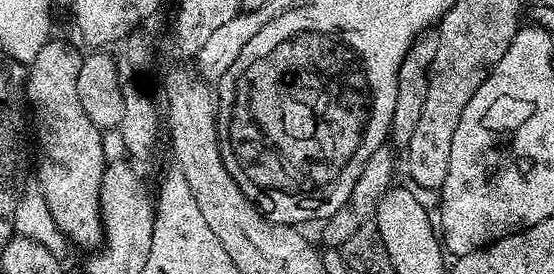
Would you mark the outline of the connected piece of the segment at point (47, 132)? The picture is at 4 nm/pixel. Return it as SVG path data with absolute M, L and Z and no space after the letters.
M50 41L39 49L39 57L28 64L25 80L25 97L31 108L31 115L37 118L37 143L41 146L41 160L35 163L35 183L41 188L47 201L47 209L51 209L51 217L55 217L55 225L64 233L74 248L89 247L96 249L101 246L103 232L101 230L101 206L99 191L103 181L107 162L101 144L102 128L96 127L83 110L83 101L79 101L79 65L83 58L69 43Z

